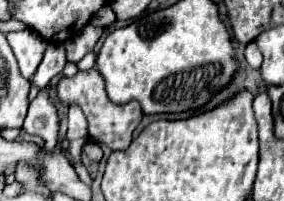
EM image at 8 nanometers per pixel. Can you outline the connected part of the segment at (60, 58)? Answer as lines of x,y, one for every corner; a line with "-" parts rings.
49,44
47,50
45,50
45,56
43,56
43,62
39,64
35,76
31,78
31,84
37,86
37,88
45,88
47,82
51,78
55,78
57,74
61,74
63,66
65,66
65,46
63,44

